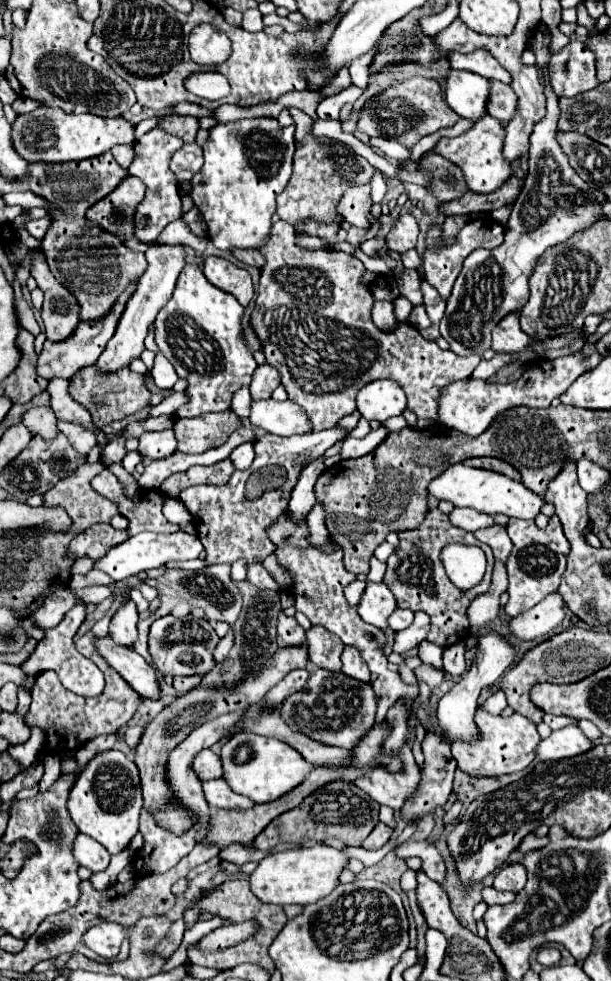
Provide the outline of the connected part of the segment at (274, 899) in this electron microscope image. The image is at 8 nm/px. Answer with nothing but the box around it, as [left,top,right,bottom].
[251,844,347,906]

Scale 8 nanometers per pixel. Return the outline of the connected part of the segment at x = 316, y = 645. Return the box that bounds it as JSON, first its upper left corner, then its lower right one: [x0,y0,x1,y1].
[307,626,343,672]

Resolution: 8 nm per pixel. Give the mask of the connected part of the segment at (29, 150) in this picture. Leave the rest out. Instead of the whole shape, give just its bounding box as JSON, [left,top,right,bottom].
[11,108,135,162]

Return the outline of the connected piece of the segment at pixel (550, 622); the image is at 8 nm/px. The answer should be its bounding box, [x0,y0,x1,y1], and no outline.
[511,592,565,640]

